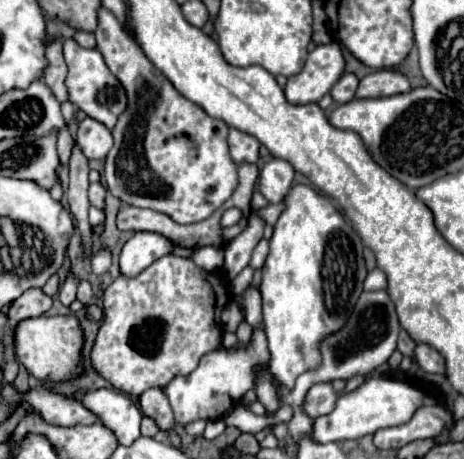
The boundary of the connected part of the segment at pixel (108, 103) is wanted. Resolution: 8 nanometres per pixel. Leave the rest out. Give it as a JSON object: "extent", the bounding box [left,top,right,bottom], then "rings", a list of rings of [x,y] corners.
{"extent":[64,40,126,128],"rings":[[[64,40],[64,60],[68,64],[68,76],[66,76],[66,90],[68,100],[78,106],[86,116],[106,124],[106,128],[114,128],[116,118],[126,108],[126,94],[122,84],[116,80],[116,76],[108,70],[106,62],[102,60],[102,54],[98,50],[86,50],[78,46],[74,40]]]}

